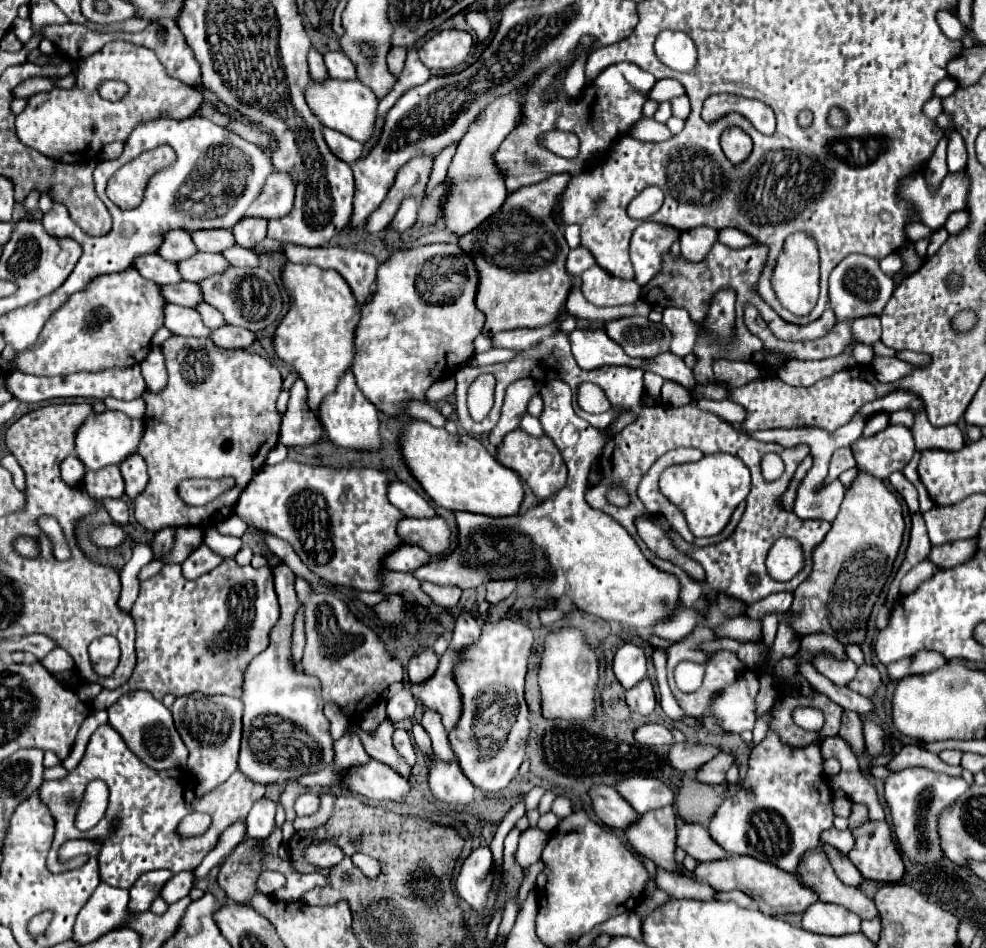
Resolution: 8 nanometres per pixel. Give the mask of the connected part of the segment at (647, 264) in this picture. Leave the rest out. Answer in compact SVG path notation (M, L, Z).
M644 221L636 227L630 239L630 259L634 265L634 281L638 285L646 285L654 273L660 271L662 253L670 251L670 245L678 237L680 231L654 221Z

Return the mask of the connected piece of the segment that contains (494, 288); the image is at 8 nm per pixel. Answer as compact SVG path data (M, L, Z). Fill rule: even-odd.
M568 173L552 175L546 181L512 191L498 213L490 215L476 231L458 237L458 247L472 257L478 271L476 307L486 315L482 335L548 325L566 303L572 287L572 279L564 269L568 243L552 211L556 195L562 193L570 177Z

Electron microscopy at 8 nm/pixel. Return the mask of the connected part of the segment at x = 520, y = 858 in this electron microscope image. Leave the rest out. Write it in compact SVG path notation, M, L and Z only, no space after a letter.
M538 827L536 829L526 829L524 835L520 835L520 845L518 845L518 851L516 851L516 861L524 869L528 869L530 863L538 863L540 855L542 855L542 849L548 843L548 837L550 835L540 831Z

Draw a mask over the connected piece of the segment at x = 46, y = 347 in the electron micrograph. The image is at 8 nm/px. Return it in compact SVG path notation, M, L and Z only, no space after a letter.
M128 267L122 273L100 275L94 281L90 281L86 285L86 289L72 295L52 315L52 319L48 319L48 323L40 331L40 339L32 347L16 353L16 367L30 375L50 377L50 375L70 375L70 373L78 373L78 371L96 373L96 371L114 369L114 367L138 365L146 359L146 355L150 351L150 337L164 323L162 307L164 307L164 299L158 291L158 285L144 279L134 267Z

